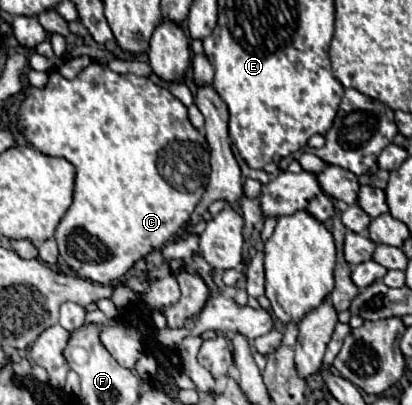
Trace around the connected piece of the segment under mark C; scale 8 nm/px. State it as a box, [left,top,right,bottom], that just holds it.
[16,61,210,285]

